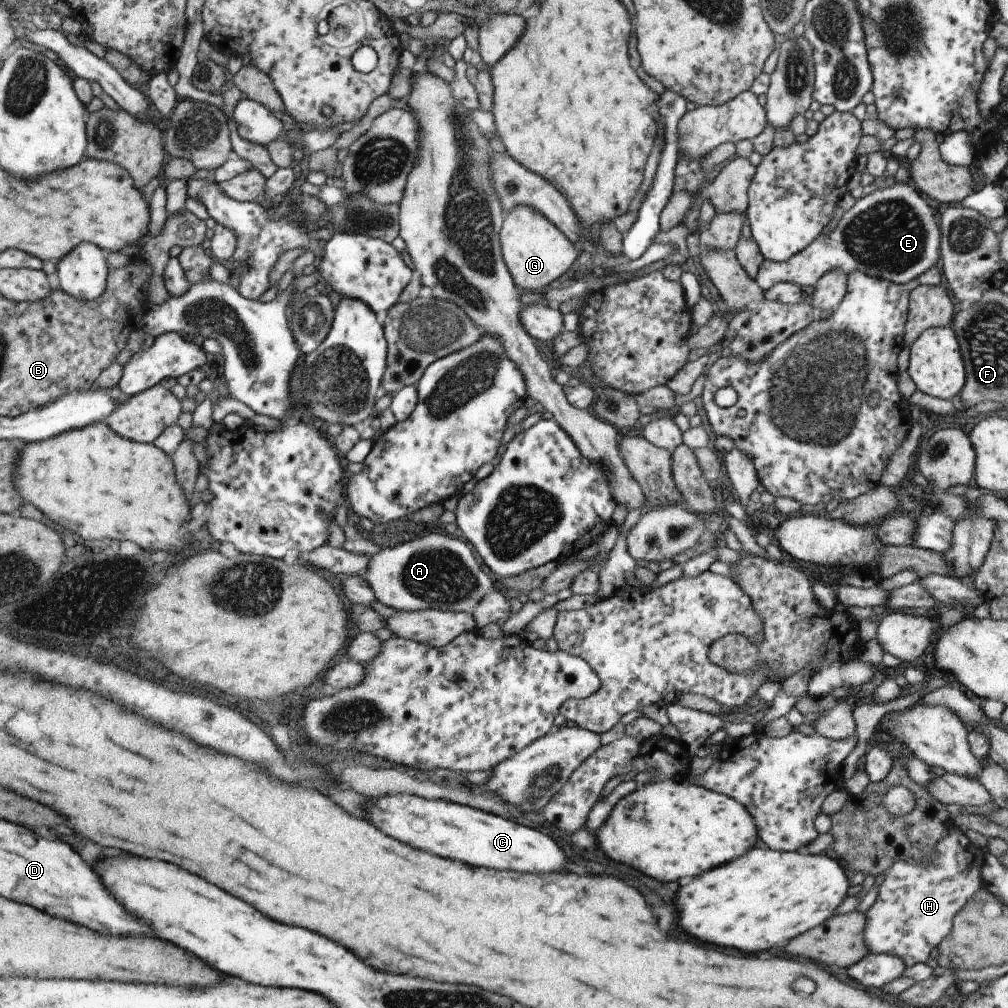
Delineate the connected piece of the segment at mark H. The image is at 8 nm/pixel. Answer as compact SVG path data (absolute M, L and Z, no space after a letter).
M950 829L936 845L933 866L925 867L910 865L908 862L898 861L885 872L884 878L877 889L876 898L864 912L864 929L862 939L866 950L874 955L886 954L900 957L905 967L916 962L925 963L928 954L949 935L952 918L965 907L968 900L983 886L980 878L980 866L984 861L984 852L975 848L964 833Z

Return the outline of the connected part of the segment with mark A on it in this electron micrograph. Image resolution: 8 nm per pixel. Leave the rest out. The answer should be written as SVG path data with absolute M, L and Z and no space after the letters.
M431 532L398 544L392 548L385 548L368 557L364 572L364 581L370 586L377 601L397 611L441 610L450 612L470 613L479 600L483 600L495 590L496 582L481 570L473 552L467 548L463 539L443 536L439 532Z

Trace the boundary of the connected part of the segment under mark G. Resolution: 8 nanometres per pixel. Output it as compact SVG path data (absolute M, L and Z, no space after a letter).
M525 205L511 207L506 212L498 232L498 241L503 264L519 292L541 292L571 268L577 258L572 242L539 211Z

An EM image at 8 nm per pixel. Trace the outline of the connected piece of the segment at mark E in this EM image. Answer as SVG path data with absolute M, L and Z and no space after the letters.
M893 182L889 186L882 186L869 194L863 195L847 211L833 227L828 236L822 233L812 240L803 250L796 252L788 261L770 263L764 260L759 266L755 277L755 284L763 292L780 281L791 281L799 287L812 286L817 283L825 272L843 272L845 278L853 272L861 272L865 276L873 276L879 280L889 280L893 284L903 284L912 278L923 274L929 267L939 264L940 260L940 232L937 225L938 208L919 193L910 182Z

